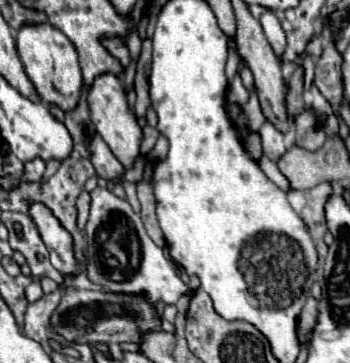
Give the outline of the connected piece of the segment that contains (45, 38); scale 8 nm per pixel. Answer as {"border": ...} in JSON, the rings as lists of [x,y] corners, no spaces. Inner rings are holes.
{"border":[[[40,23],[40,25],[24,25],[18,31],[16,49],[24,63],[26,75],[34,83],[38,95],[46,103],[56,105],[62,111],[76,109],[80,95],[82,95],[84,79],[82,79],[82,69],[80,69],[80,61],[78,61],[74,43],[64,33],[60,33],[56,27],[52,27],[50,23]]]}

